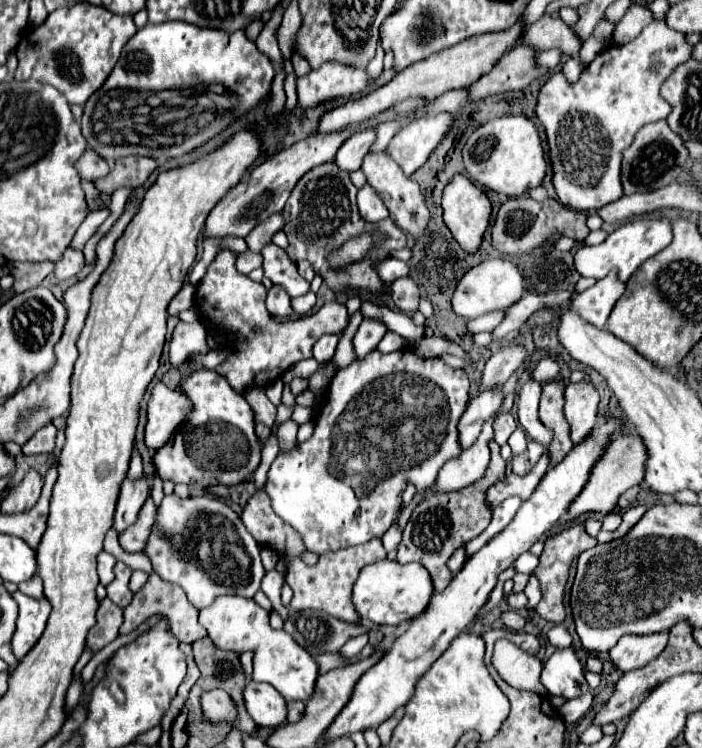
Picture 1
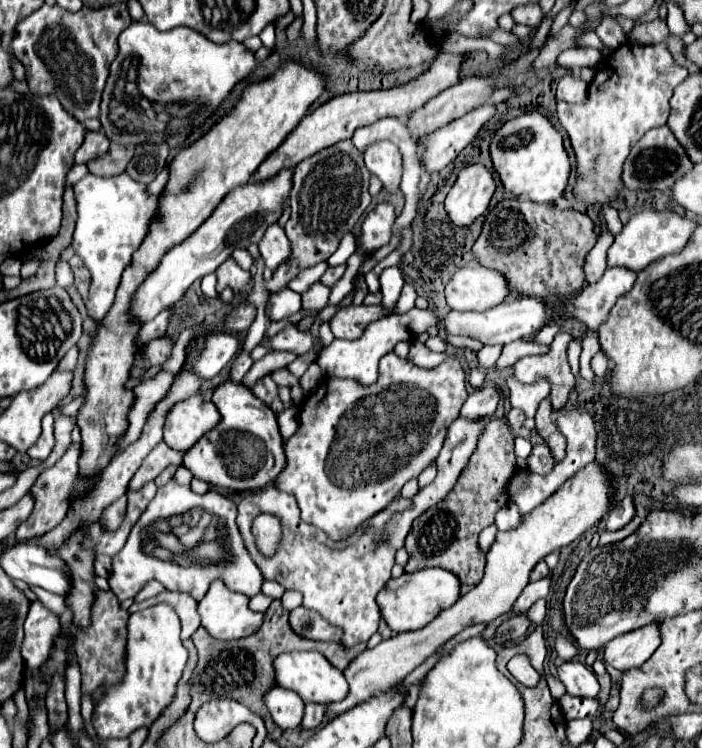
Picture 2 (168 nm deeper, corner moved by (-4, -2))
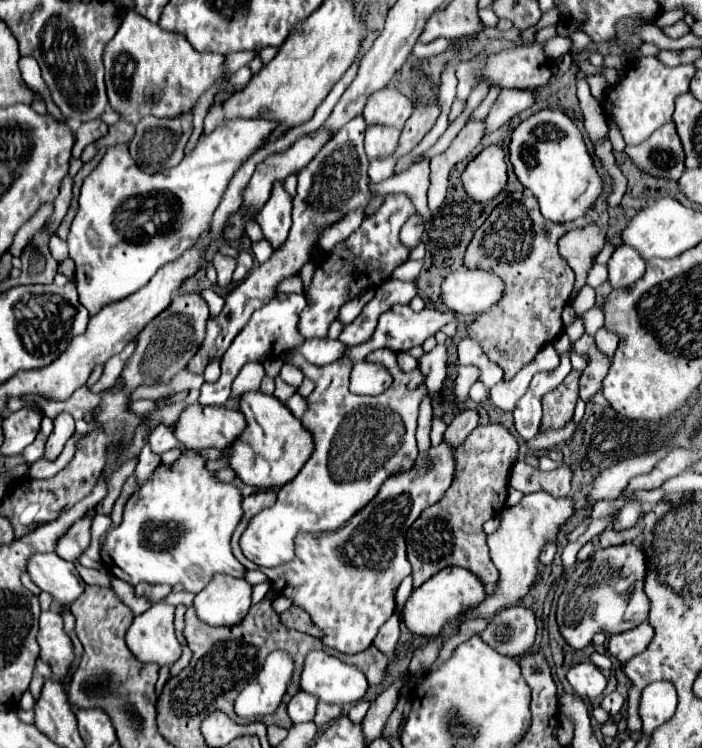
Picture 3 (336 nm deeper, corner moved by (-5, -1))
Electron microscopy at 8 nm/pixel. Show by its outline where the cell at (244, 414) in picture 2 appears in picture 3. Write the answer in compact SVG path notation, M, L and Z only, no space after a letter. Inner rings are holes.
M248 392L240 398L240 410L246 416L248 428L244 430L244 434L240 434L238 442L222 450L222 454L230 458L230 468L244 484L256 488L280 488L288 484L312 456L312 434L276 396Z

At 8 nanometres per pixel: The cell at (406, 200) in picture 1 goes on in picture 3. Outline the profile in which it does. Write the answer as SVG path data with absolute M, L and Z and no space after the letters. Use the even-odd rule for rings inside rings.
M366 126L366 140L364 148L368 154L368 160L384 158L396 150L400 130L394 130L392 126Z

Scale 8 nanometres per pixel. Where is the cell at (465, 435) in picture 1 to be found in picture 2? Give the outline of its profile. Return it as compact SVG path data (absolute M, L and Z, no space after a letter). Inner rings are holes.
M463 417L455 419L447 431L445 445L437 457L439 473L435 481L425 489L421 489L413 499L401 499L401 497L395 499L385 511L377 513L371 521L364 523L357 531L357 535L352 535L341 545L326 538L326 534L318 531L317 527L303 523L299 517L299 507L295 499L287 493L277 491L273 485L267 485L263 489L257 489L245 495L239 503L237 525L263 577L269 579L269 567L275 567L275 581L281 583L285 589L299 591L303 595L303 607L315 609L329 623L343 629L341 643L345 647L367 641L377 631L381 621L381 613L375 603L375 597L383 589L387 579L391 579L395 553L399 547L403 547L403 541L411 529L411 523L423 511L439 503L453 489L459 473L467 465L467 459L475 451L475 443L479 441L483 427L485 427L485 419L481 419L479 423L471 423ZM261 513L269 513L281 519L281 545L279 545L279 551L275 551L275 555L271 557L259 555L259 547L255 547L255 537L251 535L251 523Z

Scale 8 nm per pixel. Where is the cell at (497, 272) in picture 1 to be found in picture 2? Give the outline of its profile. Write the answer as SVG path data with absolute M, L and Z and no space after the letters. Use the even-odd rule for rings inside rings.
M483 265L463 267L445 287L447 305L455 311L485 311L509 297L509 283L503 273Z

